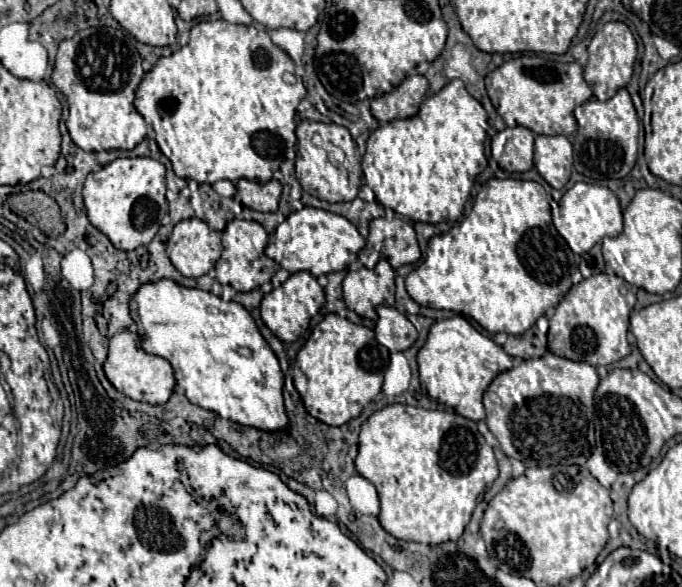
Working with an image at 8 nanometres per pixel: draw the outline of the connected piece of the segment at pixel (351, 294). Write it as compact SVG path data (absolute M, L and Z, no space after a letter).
M379 260L377 266L373 270L369 268L355 268L351 270L345 280L343 280L343 300L345 300L345 306L349 310L355 310L359 316L363 318L371 318L371 320L377 320L377 312L375 308L379 304L383 306L393 306L395 304L395 272L393 268L389 266L387 260Z

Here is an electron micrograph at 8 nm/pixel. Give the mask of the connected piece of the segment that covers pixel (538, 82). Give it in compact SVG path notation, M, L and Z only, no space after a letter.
M519 56L503 62L485 76L485 88L507 126L525 126L535 134L573 134L577 130L573 108L593 98L577 62L553 62L541 56Z

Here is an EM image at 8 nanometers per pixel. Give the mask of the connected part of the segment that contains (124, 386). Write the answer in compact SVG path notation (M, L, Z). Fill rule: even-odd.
M123 330L119 334L115 334L109 342L109 358L103 366L109 382L123 392L125 396L139 400L139 402L147 402L147 404L165 404L173 392L175 386L175 376L173 376L173 368L171 364L161 358L161 356L153 356L147 354L141 346L139 346L139 336L131 330Z

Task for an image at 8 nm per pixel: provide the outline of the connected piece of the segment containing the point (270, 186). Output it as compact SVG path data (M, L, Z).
M239 180L234 199L243 206L259 212L275 212L281 196L281 184L269 180L265 184L253 180Z

